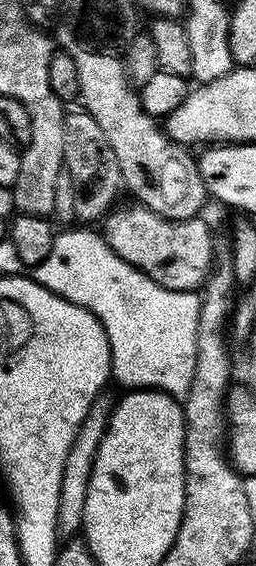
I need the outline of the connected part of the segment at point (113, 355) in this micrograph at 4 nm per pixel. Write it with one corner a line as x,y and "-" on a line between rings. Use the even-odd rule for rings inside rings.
65,228
56,235
55,252
49,258
43,260
38,266
32,267
31,277
34,282
38,282
43,288
56,292
59,297
65,298
71,304
75,304
79,308
83,308
87,312
91,312
99,320
99,324
103,328
103,332
109,341
109,361
111,363
111,378
115,383
125,386
121,388
136,388
139,390
161,390
164,394
174,396
184,396
191,387
192,374
196,371
196,334
197,325
199,324
201,298
192,290
168,290
163,288
155,280
151,280
142,270
136,270
131,264
127,264
119,257
110,246
105,242
104,237
100,233
97,234
91,230
93,228
79,228
83,230
69,230
73,228

